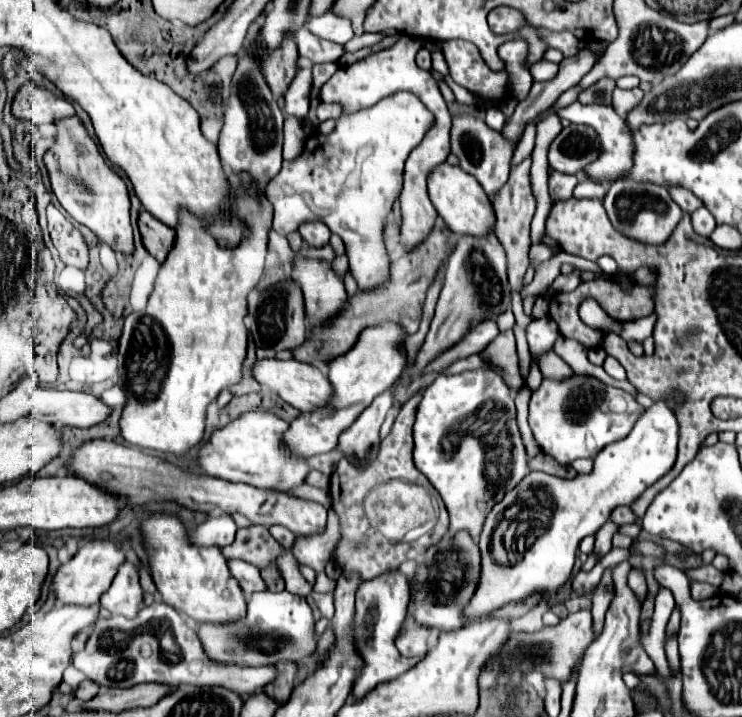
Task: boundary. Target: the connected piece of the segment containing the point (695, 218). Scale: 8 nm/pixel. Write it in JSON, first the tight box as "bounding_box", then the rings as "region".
{"bounding_box":[691,208,717,236],"region":[[[707,208],[695,210],[695,212],[691,214],[691,224],[693,224],[695,234],[699,234],[699,236],[709,236],[709,234],[715,230],[715,226],[717,226],[713,214],[709,214]]]}

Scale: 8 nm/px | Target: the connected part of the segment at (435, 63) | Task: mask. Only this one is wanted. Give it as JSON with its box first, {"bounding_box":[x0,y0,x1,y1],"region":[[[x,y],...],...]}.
{"bounding_box":[431,50,449,76],"region":[[[440,50],[431,52],[432,67],[437,72],[444,76],[449,75],[449,68],[447,68],[447,62],[445,62],[445,56]]]}

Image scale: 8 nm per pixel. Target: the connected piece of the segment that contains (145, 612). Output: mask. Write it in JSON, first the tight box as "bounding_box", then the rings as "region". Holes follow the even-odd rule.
{"bounding_box":[73,602,277,694],"region":[[[153,602],[151,606],[145,606],[137,618],[127,620],[123,616],[111,616],[111,618],[99,618],[95,624],[93,634],[89,636],[85,650],[73,654],[73,666],[81,670],[85,676],[95,680],[101,686],[135,686],[141,682],[165,682],[167,686],[205,686],[205,684],[217,684],[225,686],[239,694],[249,694],[257,688],[267,686],[277,678],[275,666],[221,666],[219,662],[213,662],[197,638],[197,632],[167,604]],[[171,636],[175,642],[175,650],[163,650],[161,638]]]}

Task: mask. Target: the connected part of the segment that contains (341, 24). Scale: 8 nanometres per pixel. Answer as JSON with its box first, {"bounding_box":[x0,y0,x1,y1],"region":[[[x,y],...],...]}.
{"bounding_box":[307,10,353,44],"region":[[[327,10],[323,16],[315,16],[309,20],[307,28],[321,38],[333,40],[337,44],[349,42],[353,38],[353,30],[351,30],[351,22],[343,16],[337,16],[333,10]]]}

